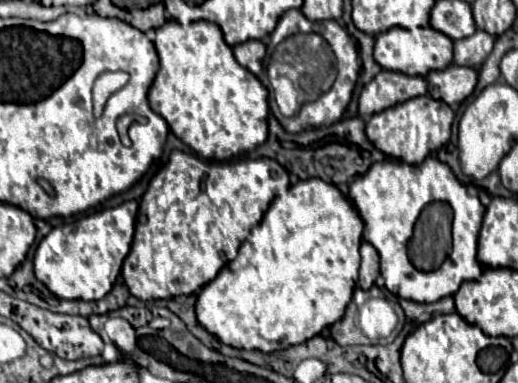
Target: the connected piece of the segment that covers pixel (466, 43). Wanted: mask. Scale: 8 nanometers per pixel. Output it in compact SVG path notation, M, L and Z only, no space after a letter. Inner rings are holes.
M477 30L471 38L463 38L459 42L453 42L453 62L457 66L467 68L481 68L485 58L491 54L495 44L495 38L483 30Z

